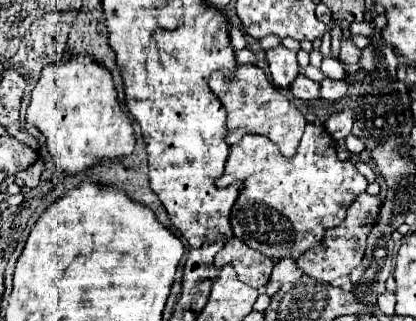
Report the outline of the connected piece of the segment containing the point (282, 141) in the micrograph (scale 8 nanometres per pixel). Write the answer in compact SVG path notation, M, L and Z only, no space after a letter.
M238 66L232 80L212 76L208 80L208 84L210 84L210 90L220 98L220 102L228 110L226 142L230 146L236 144L244 134L262 134L262 136L270 138L286 158L294 156L294 152L300 144L304 126L306 126L306 118L295 102L286 100L284 94L266 78L262 68L258 68L258 66Z

